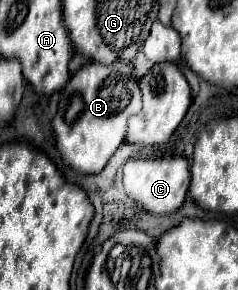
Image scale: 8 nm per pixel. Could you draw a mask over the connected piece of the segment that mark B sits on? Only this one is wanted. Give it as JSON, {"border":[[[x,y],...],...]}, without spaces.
{"border":[[[115,60],[111,64],[91,62],[79,68],[61,92],[59,110],[53,118],[57,150],[67,166],[81,174],[97,174],[105,168],[113,152],[125,142],[127,118],[141,108],[141,88],[133,74],[133,62]]]}

